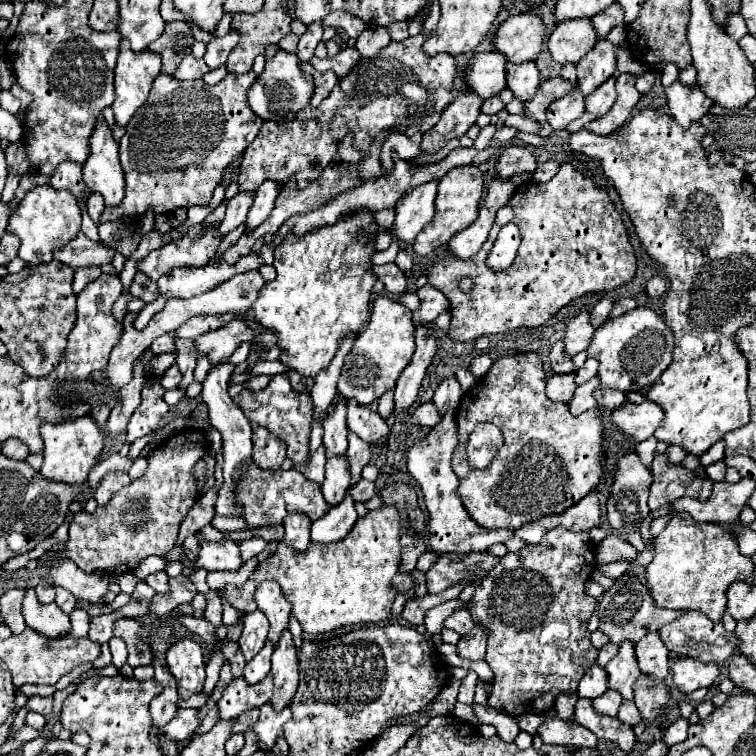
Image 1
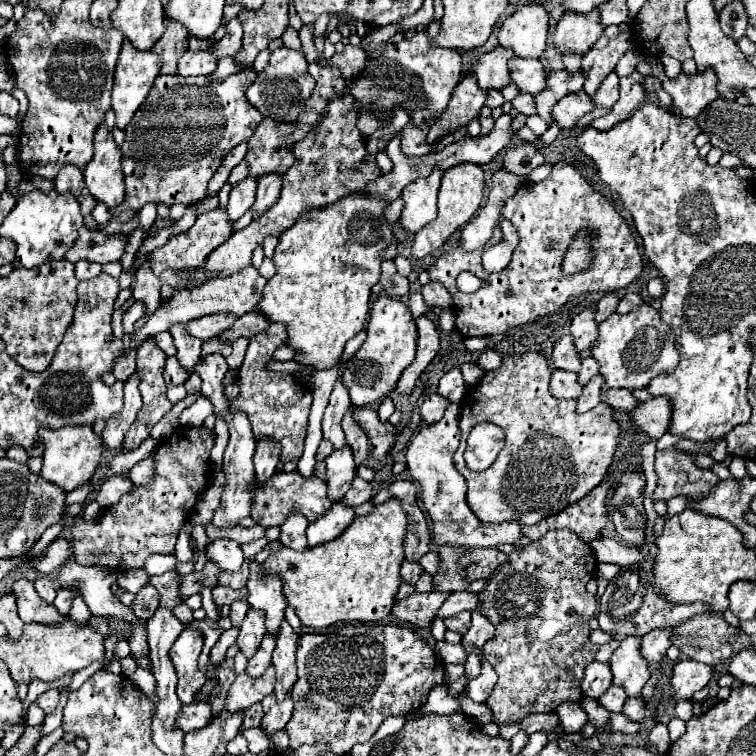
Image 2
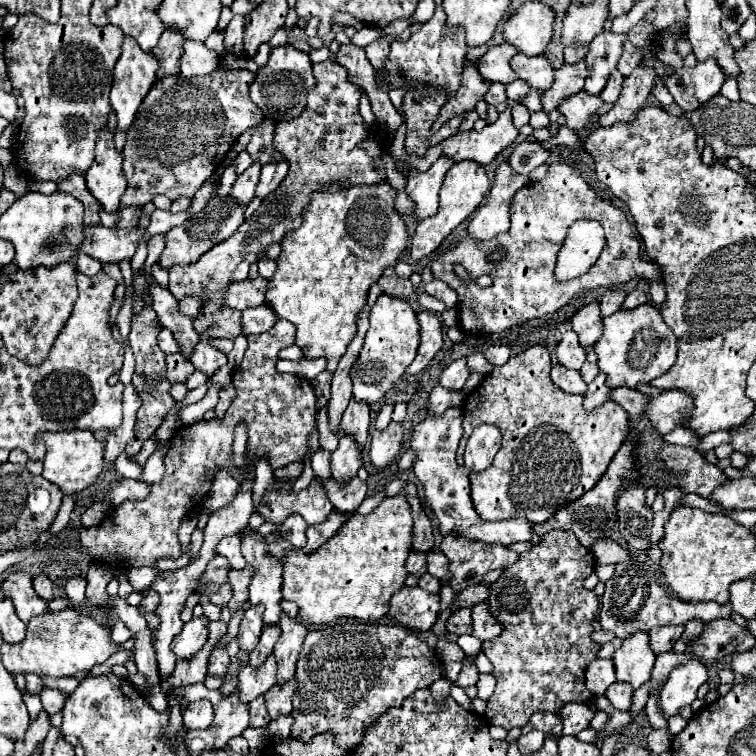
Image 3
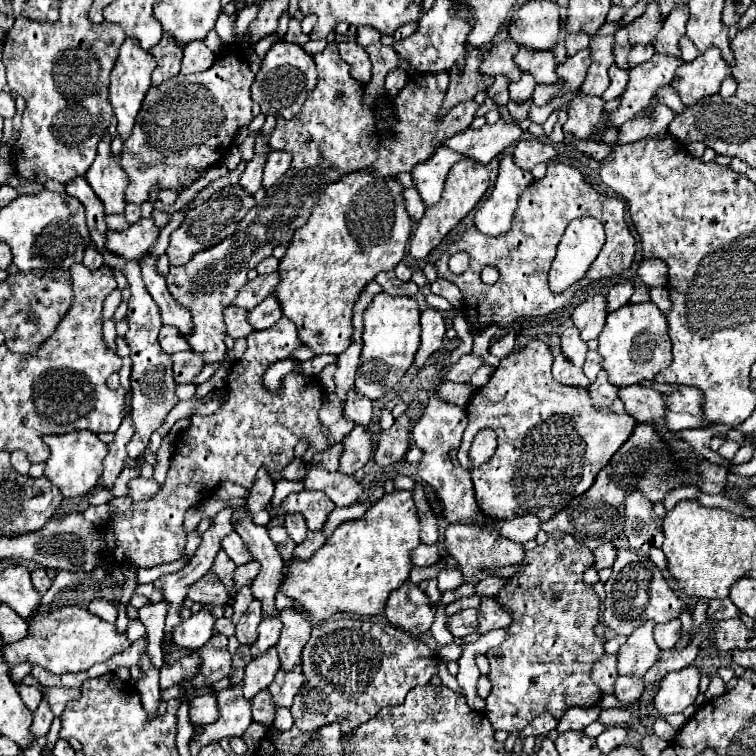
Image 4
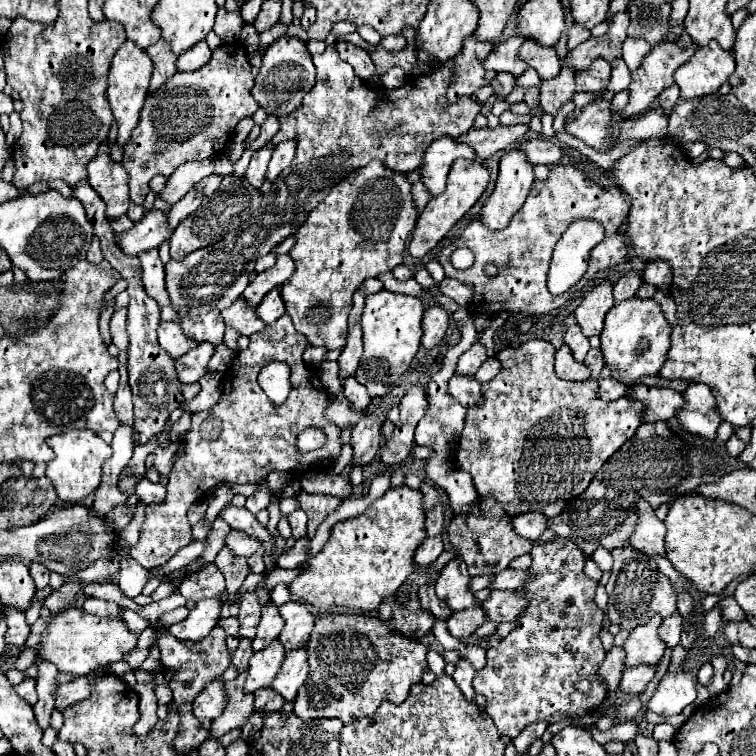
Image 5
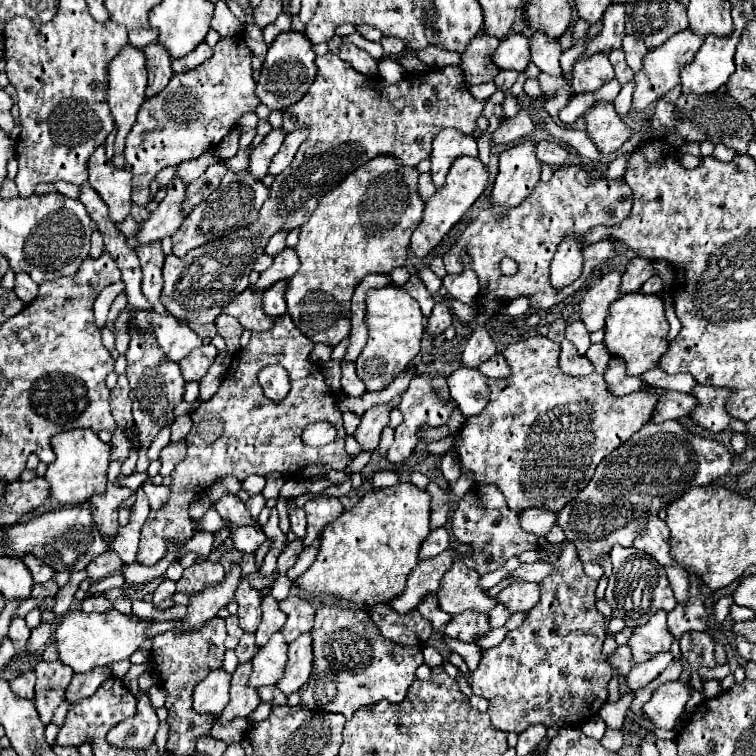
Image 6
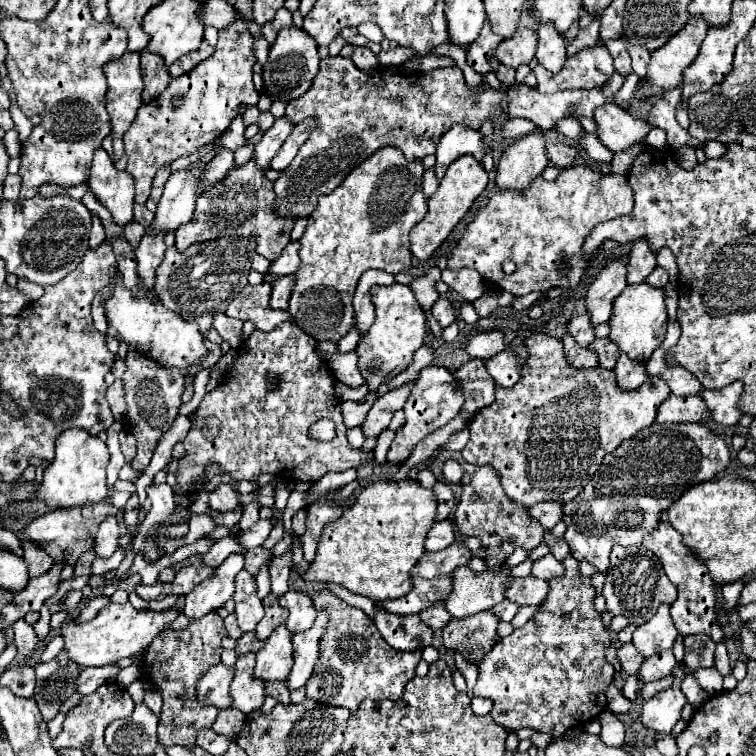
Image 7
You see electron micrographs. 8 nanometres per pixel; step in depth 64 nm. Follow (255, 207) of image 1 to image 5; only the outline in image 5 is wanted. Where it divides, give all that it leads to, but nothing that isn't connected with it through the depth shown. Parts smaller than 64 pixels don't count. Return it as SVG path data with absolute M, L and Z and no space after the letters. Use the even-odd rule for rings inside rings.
M282 142L282 144L278 144L276 148L274 148L274 152L272 152L272 160L270 160L270 164L268 164L268 172L266 172L266 180L268 182L272 182L272 180L276 180L278 178L278 174L284 170L284 168L288 168L290 166L290 162L292 162L292 158L294 158L294 144L292 142Z

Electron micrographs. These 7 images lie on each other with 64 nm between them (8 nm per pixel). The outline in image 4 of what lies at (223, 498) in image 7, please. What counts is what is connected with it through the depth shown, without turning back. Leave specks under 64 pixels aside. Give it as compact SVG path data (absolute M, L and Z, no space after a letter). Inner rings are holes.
M236 512L234 522L236 522L236 532L244 540L244 546L250 552L252 560L260 562L260 572L252 580L252 588L250 588L252 596L262 602L264 616L276 616L278 608L274 606L274 598L284 578L284 570L282 570L284 560L280 558L276 544L270 540L268 530L264 526L256 526L250 514Z

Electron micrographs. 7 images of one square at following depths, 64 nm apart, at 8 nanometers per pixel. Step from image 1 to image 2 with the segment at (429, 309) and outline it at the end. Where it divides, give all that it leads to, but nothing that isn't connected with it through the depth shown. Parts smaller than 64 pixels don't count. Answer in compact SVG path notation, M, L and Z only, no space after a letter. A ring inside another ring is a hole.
M428 282L426 286L422 286L422 296L430 308L452 308L452 298L448 296L448 290L442 284Z

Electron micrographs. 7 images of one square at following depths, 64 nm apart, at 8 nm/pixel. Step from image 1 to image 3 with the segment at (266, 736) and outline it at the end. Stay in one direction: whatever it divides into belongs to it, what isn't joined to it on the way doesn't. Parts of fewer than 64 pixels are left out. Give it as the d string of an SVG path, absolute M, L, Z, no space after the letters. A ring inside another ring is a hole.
M296 680L284 684L284 688L280 688L280 686L276 684L276 686L272 686L272 688L264 694L266 710L268 710L268 714L270 714L270 720L278 720L280 716L290 714L294 688L296 688Z

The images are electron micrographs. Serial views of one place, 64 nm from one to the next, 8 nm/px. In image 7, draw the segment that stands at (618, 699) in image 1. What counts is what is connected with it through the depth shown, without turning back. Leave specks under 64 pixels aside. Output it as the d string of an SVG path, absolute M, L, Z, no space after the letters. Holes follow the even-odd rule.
M672 650L668 652L658 652L656 656L644 660L644 664L640 666L640 672L636 674L638 682L654 682L654 680L660 680L664 676L668 676L676 666L676 658L672 654Z

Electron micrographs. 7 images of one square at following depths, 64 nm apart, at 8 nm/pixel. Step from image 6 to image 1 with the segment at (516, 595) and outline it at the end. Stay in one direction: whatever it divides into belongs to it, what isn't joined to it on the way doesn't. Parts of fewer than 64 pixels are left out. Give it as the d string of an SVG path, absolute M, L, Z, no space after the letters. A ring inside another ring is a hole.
M474 626L468 634L464 634L458 642L458 656L466 660L484 660L486 644L484 644L484 628Z

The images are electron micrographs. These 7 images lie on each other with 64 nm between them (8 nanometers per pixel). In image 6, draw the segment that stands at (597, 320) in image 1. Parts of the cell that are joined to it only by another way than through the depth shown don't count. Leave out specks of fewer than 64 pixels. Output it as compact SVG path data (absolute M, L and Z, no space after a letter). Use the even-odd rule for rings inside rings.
M634 258L624 276L622 276L622 282L620 282L620 294L632 294L632 292L638 292L640 286L652 276L652 262L650 260L644 260L644 258Z

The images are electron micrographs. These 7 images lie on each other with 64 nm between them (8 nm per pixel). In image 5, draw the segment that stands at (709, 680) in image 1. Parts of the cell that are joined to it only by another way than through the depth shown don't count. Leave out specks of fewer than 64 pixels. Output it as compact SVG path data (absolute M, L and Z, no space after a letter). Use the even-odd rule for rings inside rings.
M668 672L658 690L654 692L650 704L648 704L648 710L650 712L660 712L662 716L674 716L674 714L680 714L688 704L692 704L696 700L696 676L692 672Z

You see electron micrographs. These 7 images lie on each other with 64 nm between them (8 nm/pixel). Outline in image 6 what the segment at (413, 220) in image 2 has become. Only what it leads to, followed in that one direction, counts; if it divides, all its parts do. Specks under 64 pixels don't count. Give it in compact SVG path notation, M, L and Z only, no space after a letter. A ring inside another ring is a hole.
M446 128L432 140L430 176L438 190L444 186L448 168L460 156L478 156L478 144L476 140L472 140L472 136L464 136L452 128Z

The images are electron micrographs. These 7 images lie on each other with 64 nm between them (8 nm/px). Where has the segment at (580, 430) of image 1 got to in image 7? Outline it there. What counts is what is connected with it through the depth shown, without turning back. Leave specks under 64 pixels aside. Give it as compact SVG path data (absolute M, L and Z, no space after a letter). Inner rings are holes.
M532 334L524 340L524 346L528 358L520 370L520 380L512 388L496 386L496 400L468 422L470 440L462 448L462 456L472 466L494 468L512 502L526 508L550 500L564 504L578 496L606 454L654 422L658 406L670 396L670 388L664 380L652 376L638 390L620 392L612 378L612 370L596 366L588 372L576 372L568 368L568 364L564 364L562 340L550 338L548 334Z

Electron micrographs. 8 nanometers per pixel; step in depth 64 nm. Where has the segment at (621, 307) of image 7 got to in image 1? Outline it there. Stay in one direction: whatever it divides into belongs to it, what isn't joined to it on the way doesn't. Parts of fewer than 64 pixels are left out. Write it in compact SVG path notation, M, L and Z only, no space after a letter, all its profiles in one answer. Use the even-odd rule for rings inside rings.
M634 308L624 316L604 322L592 336L592 344L586 354L600 362L598 378L602 388L614 388L622 392L638 392L652 386L660 374L670 366L674 350L672 330L650 308Z

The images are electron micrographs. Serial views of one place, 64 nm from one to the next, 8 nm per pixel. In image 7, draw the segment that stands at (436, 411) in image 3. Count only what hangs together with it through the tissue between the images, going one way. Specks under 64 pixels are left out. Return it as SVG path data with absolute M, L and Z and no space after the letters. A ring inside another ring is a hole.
M470 360L456 372L456 388L464 394L464 412L480 412L480 408L492 404L494 384L492 376L484 368L484 360Z

